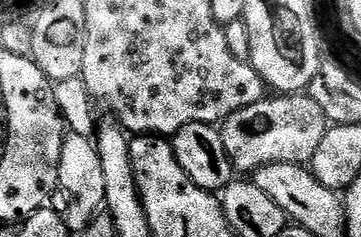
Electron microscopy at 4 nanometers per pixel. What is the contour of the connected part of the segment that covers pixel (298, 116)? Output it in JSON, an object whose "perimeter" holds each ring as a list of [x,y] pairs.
{"perimeter":[[[277,94],[274,97],[274,100],[266,98],[255,102],[255,106],[235,110],[235,114],[219,125],[223,150],[227,150],[229,161],[238,173],[254,174],[263,166],[272,164],[308,165],[331,127],[321,104],[309,95]]]}

